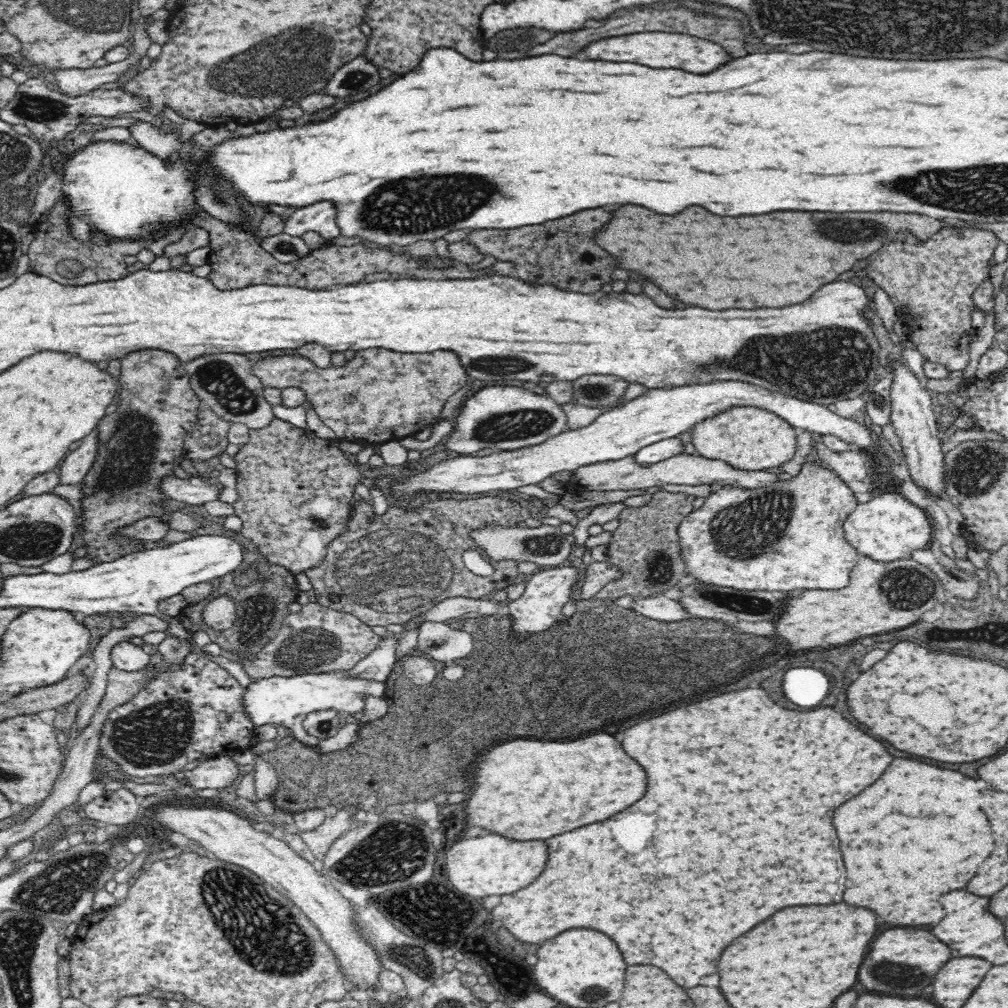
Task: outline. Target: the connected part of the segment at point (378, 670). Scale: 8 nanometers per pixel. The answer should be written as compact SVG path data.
M398 633L385 634L381 637L378 646L360 663L350 668L347 674L351 678L385 683L394 671L395 663L398 662L396 659L398 640L400 640Z

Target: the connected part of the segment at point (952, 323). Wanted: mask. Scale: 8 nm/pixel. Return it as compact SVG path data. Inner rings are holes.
M956 226L956 228L942 228L940 232L930 236L928 240L920 241L910 232L904 239L894 239L892 242L880 248L880 252L872 254L868 258L866 274L888 296L892 304L899 310L899 318L902 317L910 330L909 341L915 349L922 354L926 361L938 362L946 365L948 370L964 370L968 364L968 346L972 342L976 330L972 328L971 316L977 309L972 294L974 290L989 278L993 256L998 237L990 230L980 228L968 228L968 226ZM902 308L909 308L909 313L901 313Z

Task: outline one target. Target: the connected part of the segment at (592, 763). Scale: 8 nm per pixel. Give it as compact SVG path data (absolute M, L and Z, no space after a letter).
M598 734L598 736L588 736L582 740L572 740L572 742L540 742L540 740L512 740L508 744L502 746L494 746L492 750L488 750L488 754L482 758L482 762L478 764L478 772L474 774L474 794L468 800L468 824L470 826L482 826L486 828L485 832L494 832L500 834L510 840L546 840L552 838L556 834L562 832L570 832L574 828L592 824L592 822L600 822L606 820L618 812L622 812L624 808L632 806L636 800L640 800L640 796L644 796L646 792L646 772L644 768L640 768L640 764L636 764L636 760L628 758L628 754L624 752L620 740L616 740L610 734Z

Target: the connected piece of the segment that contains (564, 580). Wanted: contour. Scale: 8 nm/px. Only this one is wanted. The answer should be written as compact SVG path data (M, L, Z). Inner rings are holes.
M572 566L551 567L532 574L521 597L510 600L506 607L506 612L513 619L515 636L520 638L520 636L538 634L540 629L552 626L562 616L562 607L569 604L570 594L572 594L578 578L580 578L580 574Z

